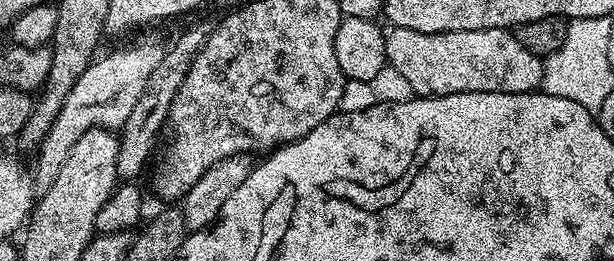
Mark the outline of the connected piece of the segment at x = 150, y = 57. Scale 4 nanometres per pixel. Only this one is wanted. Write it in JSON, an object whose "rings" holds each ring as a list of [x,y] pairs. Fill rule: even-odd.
{"rings":[[[148,40],[145,44],[136,44],[133,48],[120,48],[109,56],[101,55],[93,59],[92,65],[78,78],[54,120],[54,126],[46,134],[46,138],[38,146],[40,157],[34,164],[34,183],[37,189],[51,187],[58,178],[58,172],[66,163],[74,144],[91,128],[107,128],[119,130],[124,127],[126,118],[130,118],[130,110],[138,103],[138,98],[148,88],[150,74],[154,74],[154,66],[162,62],[165,45],[155,44]]]}

